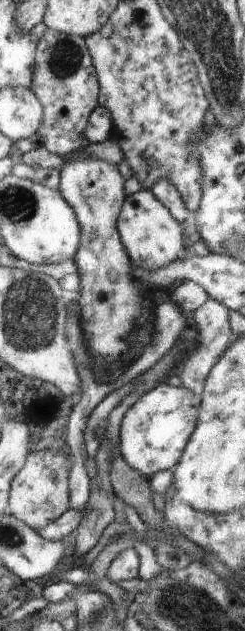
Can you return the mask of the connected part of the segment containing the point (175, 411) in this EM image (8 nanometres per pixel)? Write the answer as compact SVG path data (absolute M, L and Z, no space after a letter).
M157 384L138 397L120 423L117 449L123 459L143 477L173 468L195 429L200 397L183 386Z

